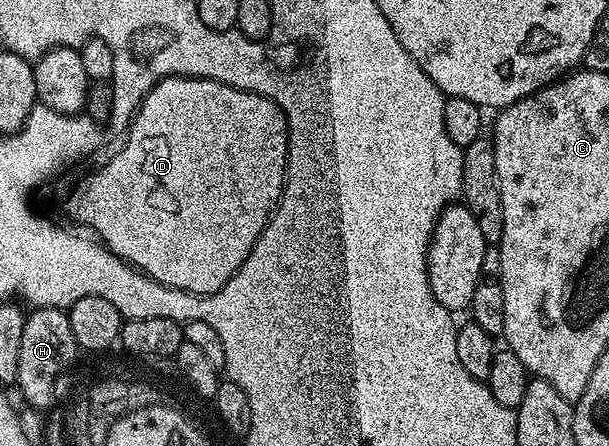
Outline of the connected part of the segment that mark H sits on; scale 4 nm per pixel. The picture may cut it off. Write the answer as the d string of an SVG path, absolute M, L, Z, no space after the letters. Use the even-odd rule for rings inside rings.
M40 306L31 309L26 314L24 334L20 336L20 356L16 364L16 390L22 393L27 407L39 412L46 412L55 405L54 389L58 386L58 377L77 360L80 355L80 347L76 344L76 336L72 336L72 324L70 315L66 310L57 310L54 306Z

